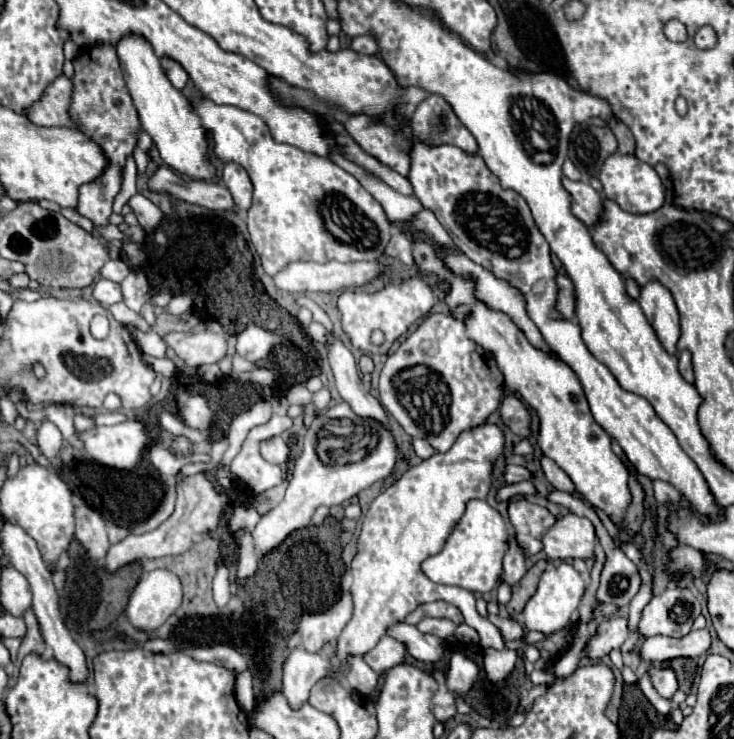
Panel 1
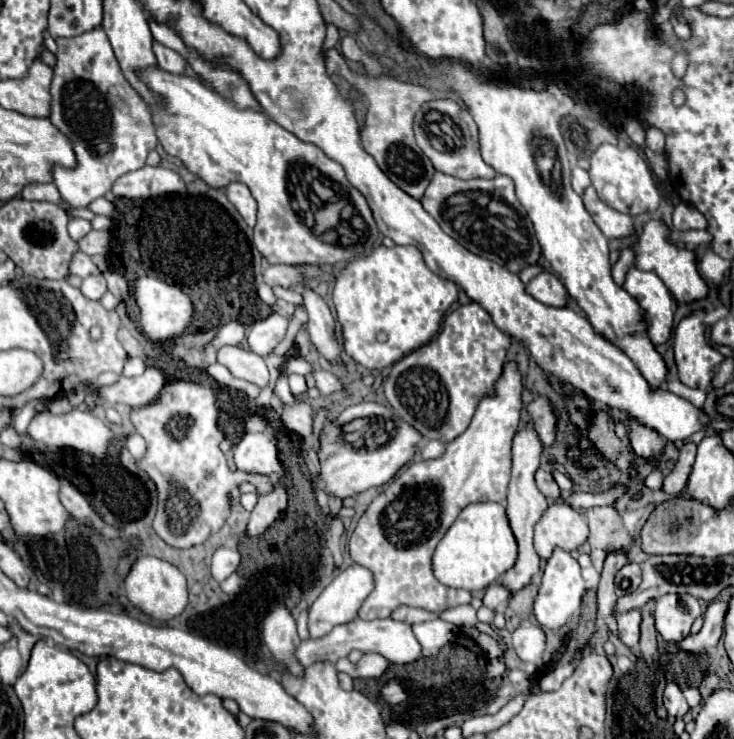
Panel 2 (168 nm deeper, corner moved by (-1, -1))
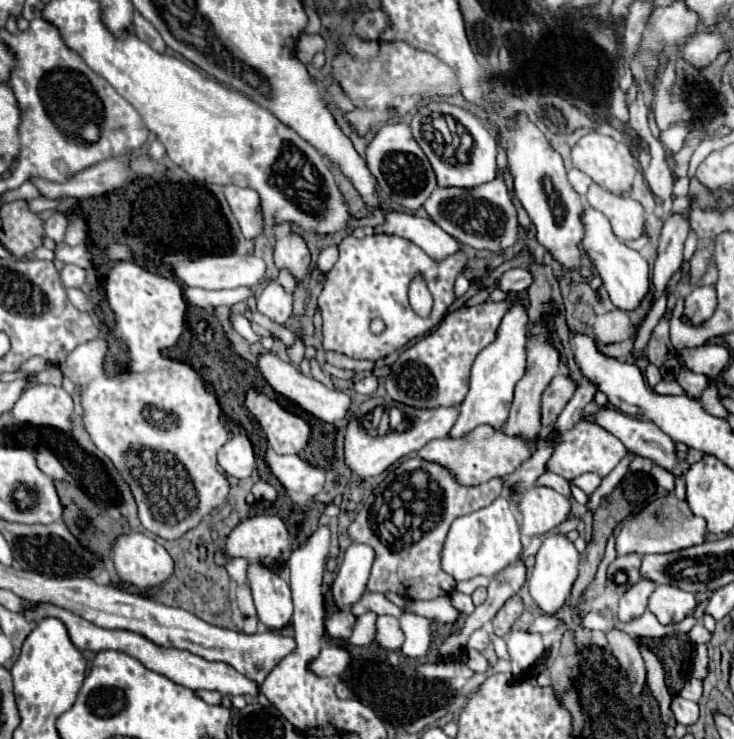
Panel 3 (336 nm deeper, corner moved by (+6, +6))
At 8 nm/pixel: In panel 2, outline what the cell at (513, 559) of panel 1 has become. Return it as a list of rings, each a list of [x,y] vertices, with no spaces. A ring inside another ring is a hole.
[[[496,583],[496,585],[490,585],[490,587],[486,589],[486,595],[484,595],[482,601],[484,601],[486,607],[490,607],[490,609],[498,609],[498,607],[506,605],[508,595],[510,595],[510,591],[508,591],[502,583]]]

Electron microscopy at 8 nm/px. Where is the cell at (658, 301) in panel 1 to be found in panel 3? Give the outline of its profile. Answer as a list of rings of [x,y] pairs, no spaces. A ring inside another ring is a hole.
[[[585,206],[583,210],[585,236],[581,240],[581,250],[591,260],[591,266],[599,272],[603,286],[611,298],[611,302],[621,310],[633,310],[641,304],[641,300],[649,294],[649,264],[641,258],[639,252],[627,248],[611,230],[609,220],[603,212]]]

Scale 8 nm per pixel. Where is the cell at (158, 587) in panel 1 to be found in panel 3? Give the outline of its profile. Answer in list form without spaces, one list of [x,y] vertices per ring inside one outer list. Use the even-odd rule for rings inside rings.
[[[141,532],[121,534],[113,544],[113,564],[123,582],[141,590],[163,584],[173,574],[169,552]]]

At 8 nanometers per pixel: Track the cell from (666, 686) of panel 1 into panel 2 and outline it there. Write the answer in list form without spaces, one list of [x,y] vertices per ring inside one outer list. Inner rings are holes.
[[[668,681],[664,687],[664,707],[672,717],[684,717],[684,713],[690,709],[680,687],[674,681]]]

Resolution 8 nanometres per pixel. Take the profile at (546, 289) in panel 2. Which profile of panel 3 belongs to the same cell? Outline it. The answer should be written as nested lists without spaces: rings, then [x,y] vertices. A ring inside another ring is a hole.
[[[511,268],[511,270],[507,270],[507,272],[501,274],[497,286],[503,292],[509,292],[509,290],[521,292],[521,290],[525,290],[525,288],[531,286],[531,274],[527,270],[521,270],[521,268]]]

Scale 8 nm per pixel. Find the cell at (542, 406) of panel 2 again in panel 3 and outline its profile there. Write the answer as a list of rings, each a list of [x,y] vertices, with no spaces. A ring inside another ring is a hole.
[[[559,372],[553,378],[553,382],[549,384],[549,388],[545,390],[543,400],[541,400],[541,408],[543,408],[543,412],[541,412],[541,424],[543,424],[543,428],[547,428],[547,424],[555,424],[557,416],[561,414],[561,410],[565,408],[565,404],[575,394],[575,388],[577,388],[577,384],[565,372]]]

